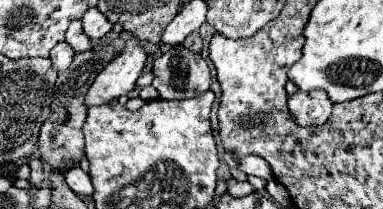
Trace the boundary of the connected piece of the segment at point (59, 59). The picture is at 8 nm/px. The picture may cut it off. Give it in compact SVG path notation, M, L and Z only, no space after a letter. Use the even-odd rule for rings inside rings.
M61 41L59 45L55 45L55 49L51 49L49 59L51 59L51 65L53 65L53 69L55 69L57 73L65 71L65 69L71 65L71 61L73 61L71 47L69 47L65 41Z

